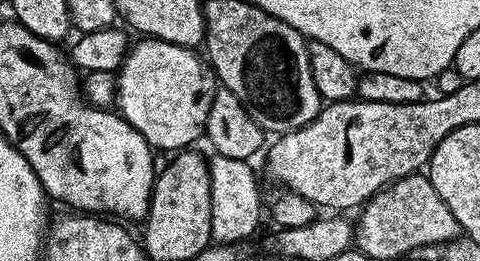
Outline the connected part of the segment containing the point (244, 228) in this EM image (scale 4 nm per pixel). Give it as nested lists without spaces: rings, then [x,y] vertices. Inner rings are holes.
[[[213,153],[209,164],[209,196],[211,199],[211,227],[210,238],[215,245],[239,245],[241,241],[250,237],[260,222],[260,214],[264,212],[264,202],[260,200],[260,192],[256,184],[256,176],[248,160],[235,160],[232,157],[220,156]]]

